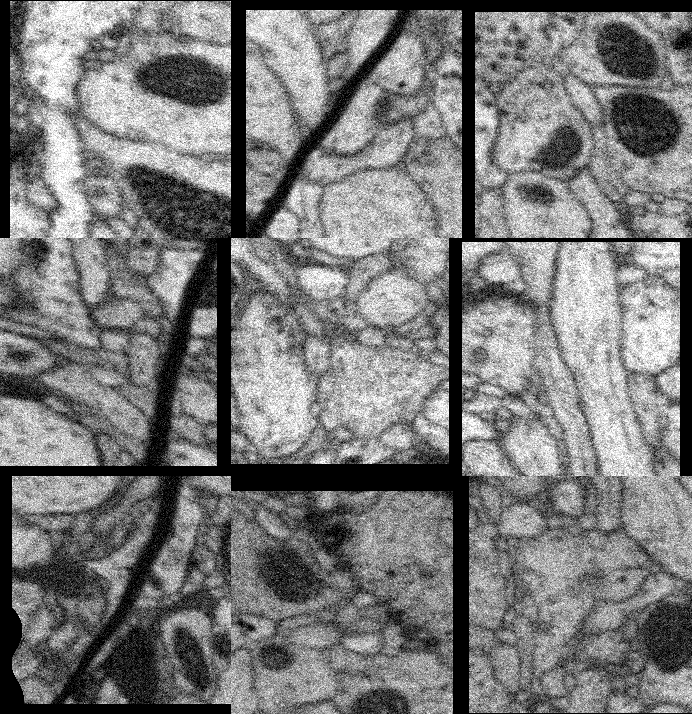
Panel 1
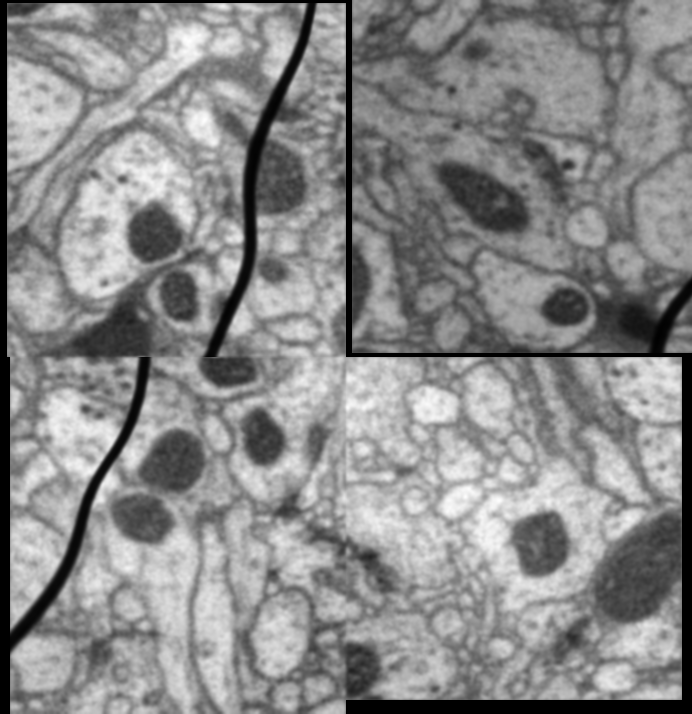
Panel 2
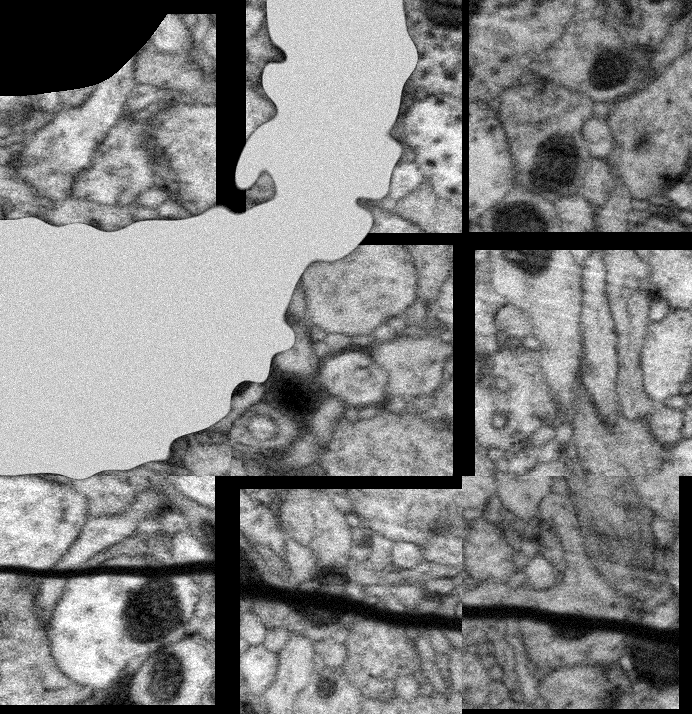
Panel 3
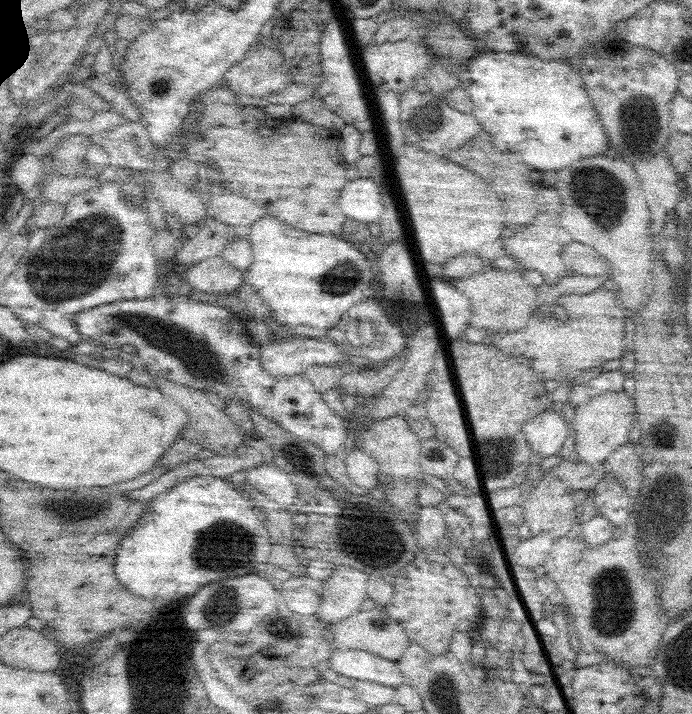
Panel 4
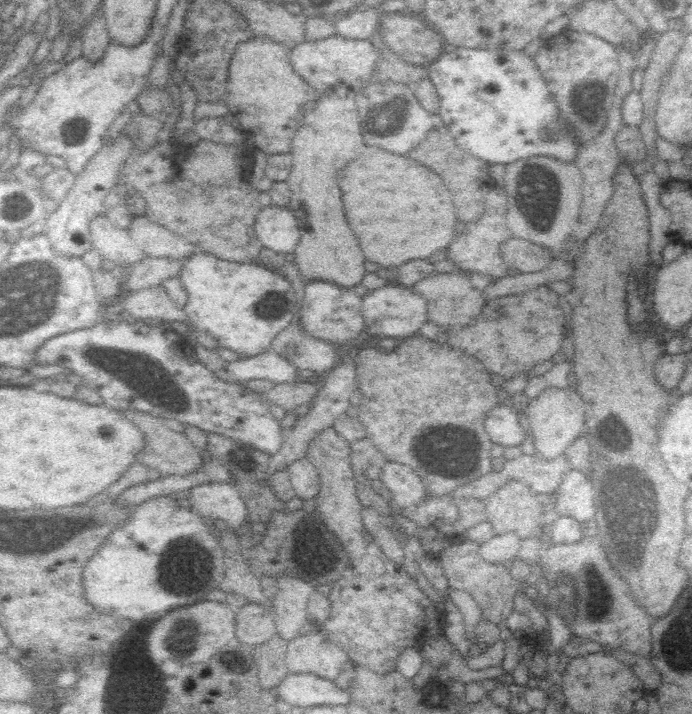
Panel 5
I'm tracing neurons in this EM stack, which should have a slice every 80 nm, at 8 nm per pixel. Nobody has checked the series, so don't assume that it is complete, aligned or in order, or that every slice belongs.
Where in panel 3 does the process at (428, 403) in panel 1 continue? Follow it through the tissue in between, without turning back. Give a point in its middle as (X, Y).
(471, 488)

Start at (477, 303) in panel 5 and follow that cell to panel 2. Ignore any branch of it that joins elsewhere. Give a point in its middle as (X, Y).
(43, 665)

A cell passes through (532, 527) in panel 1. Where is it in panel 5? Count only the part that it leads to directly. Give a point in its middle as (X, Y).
(503, 548)

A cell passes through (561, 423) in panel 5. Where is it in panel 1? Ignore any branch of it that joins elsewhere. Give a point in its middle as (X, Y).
(533, 450)

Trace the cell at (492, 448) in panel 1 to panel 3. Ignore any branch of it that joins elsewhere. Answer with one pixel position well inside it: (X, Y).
(486, 554)

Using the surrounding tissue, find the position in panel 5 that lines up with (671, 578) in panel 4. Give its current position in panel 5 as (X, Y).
(648, 568)

